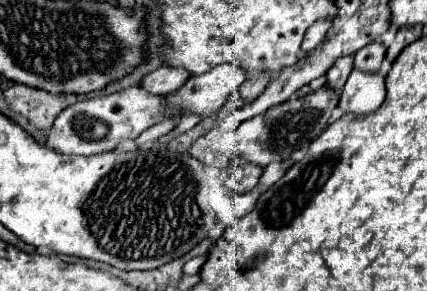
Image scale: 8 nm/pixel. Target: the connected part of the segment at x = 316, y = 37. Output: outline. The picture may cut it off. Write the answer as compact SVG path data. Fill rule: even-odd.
M321 21L321 23L313 23L313 27L309 27L309 31L305 33L305 39L303 39L303 45L301 45L301 51L305 57L311 55L311 51L315 51L319 45L325 43L325 37L327 37L327 31L331 29L331 23L329 21Z

